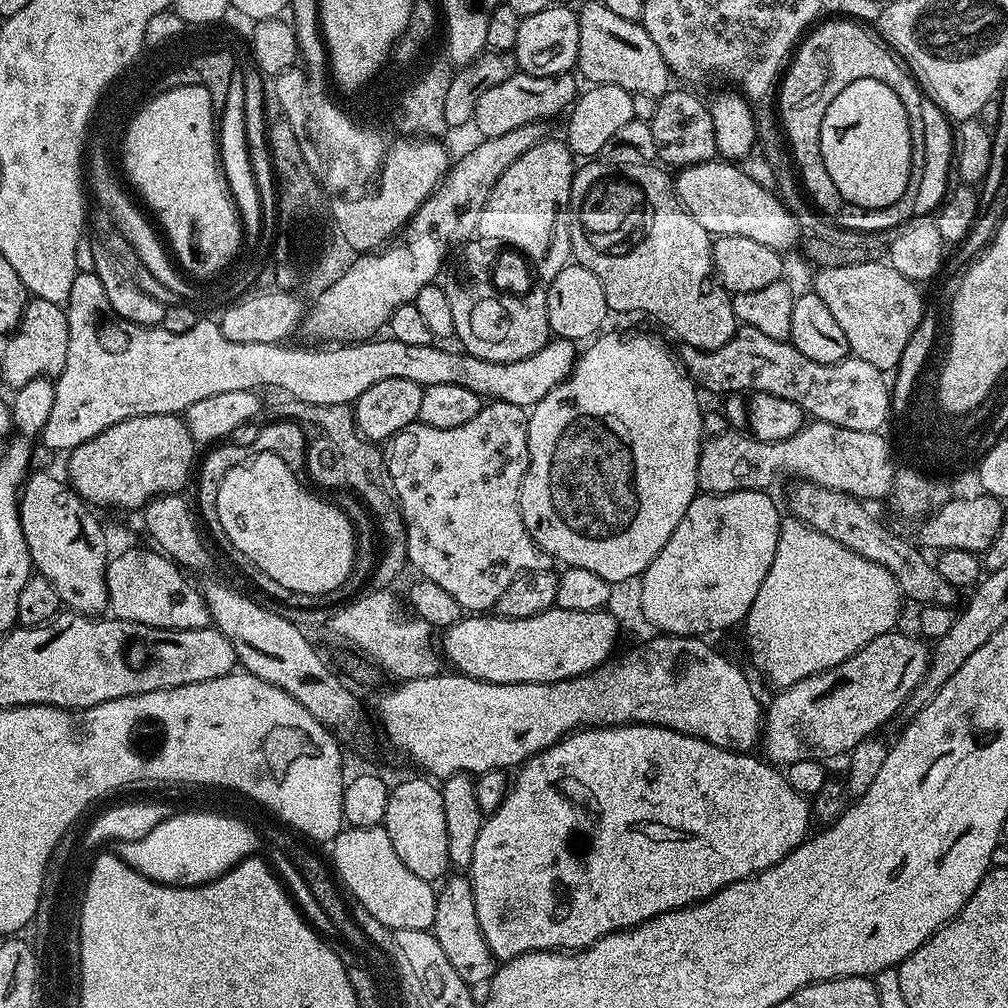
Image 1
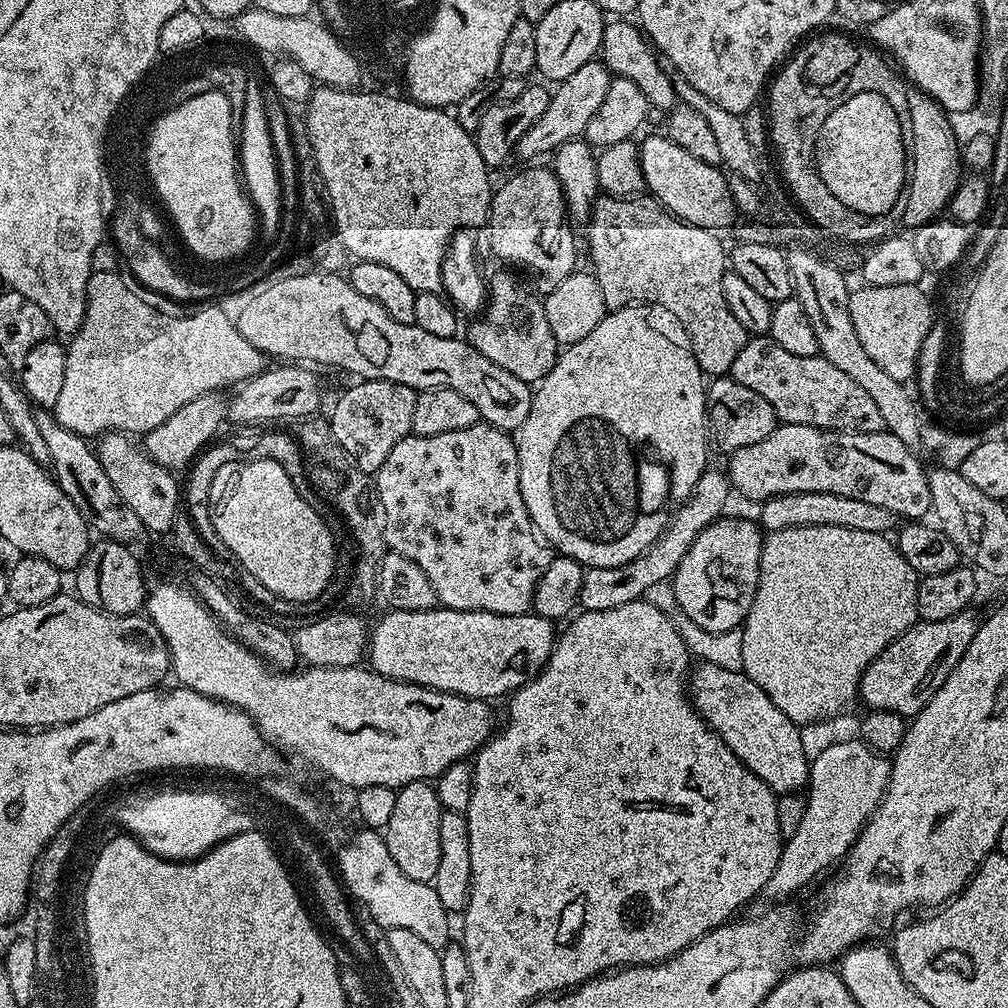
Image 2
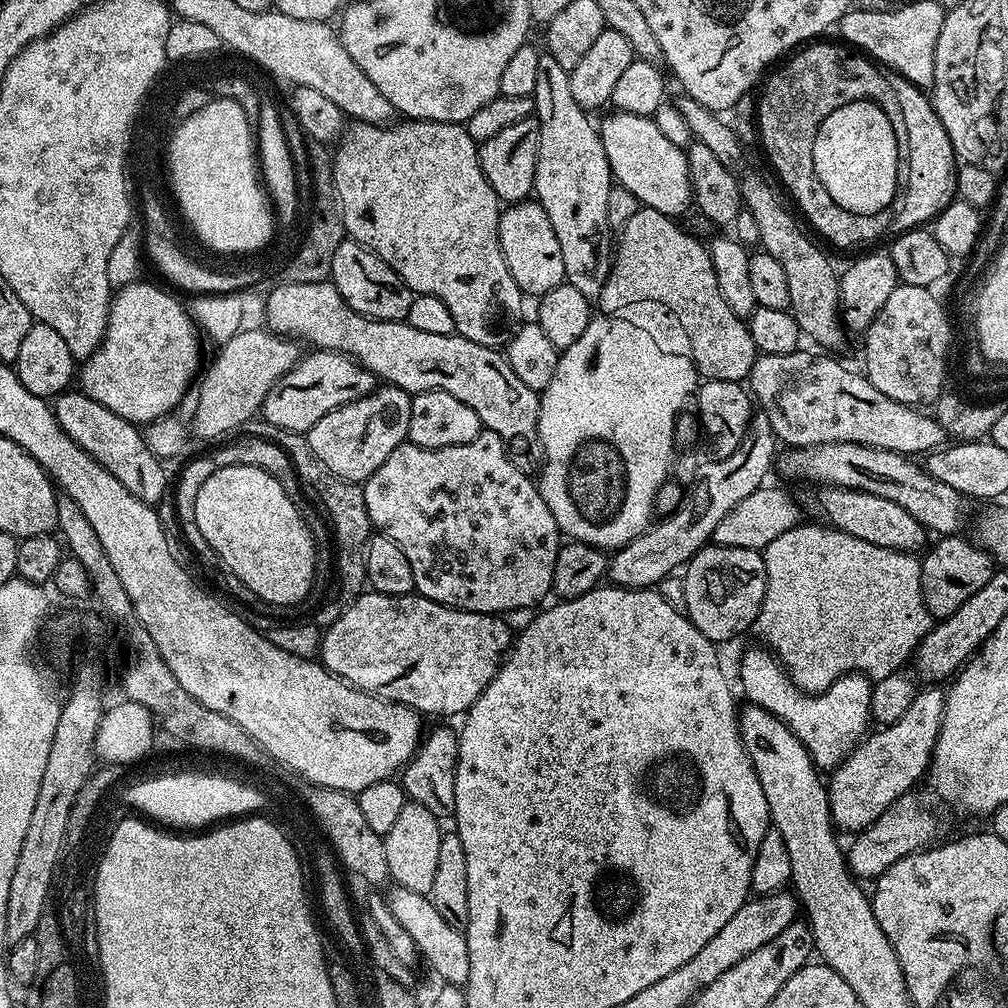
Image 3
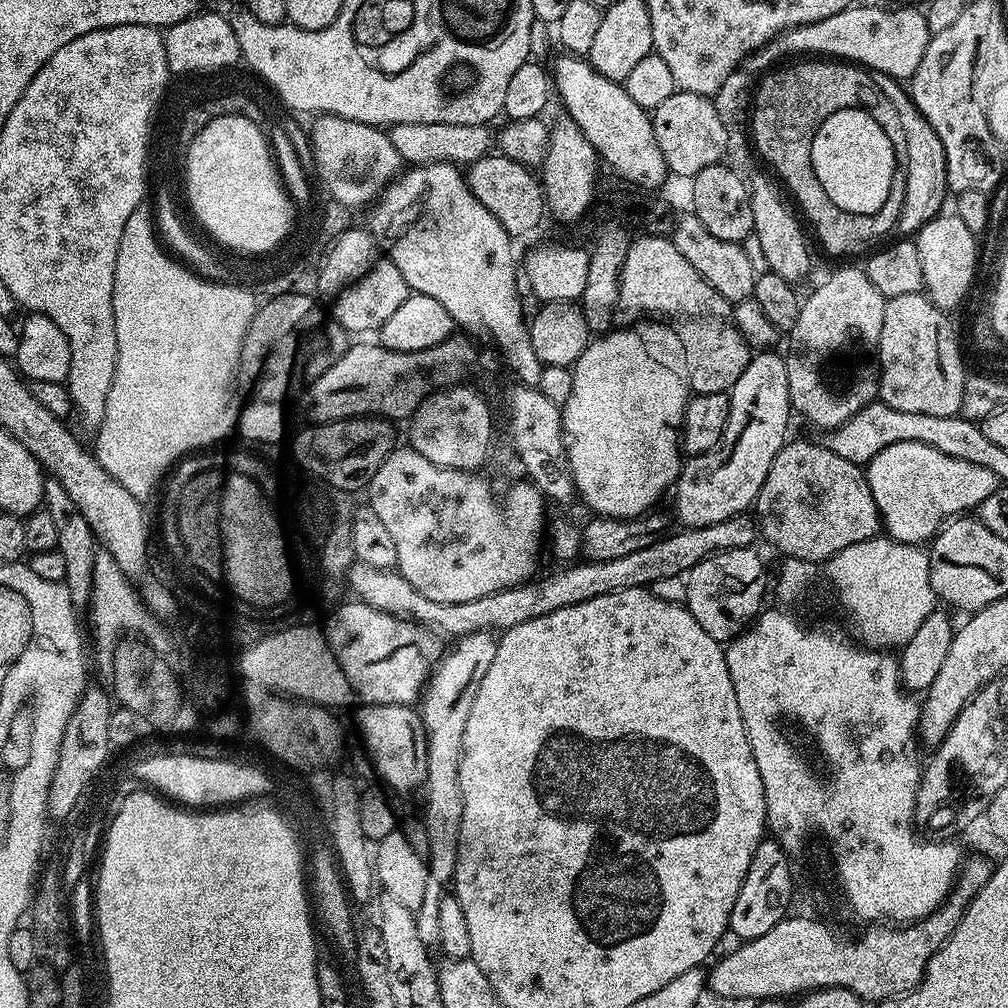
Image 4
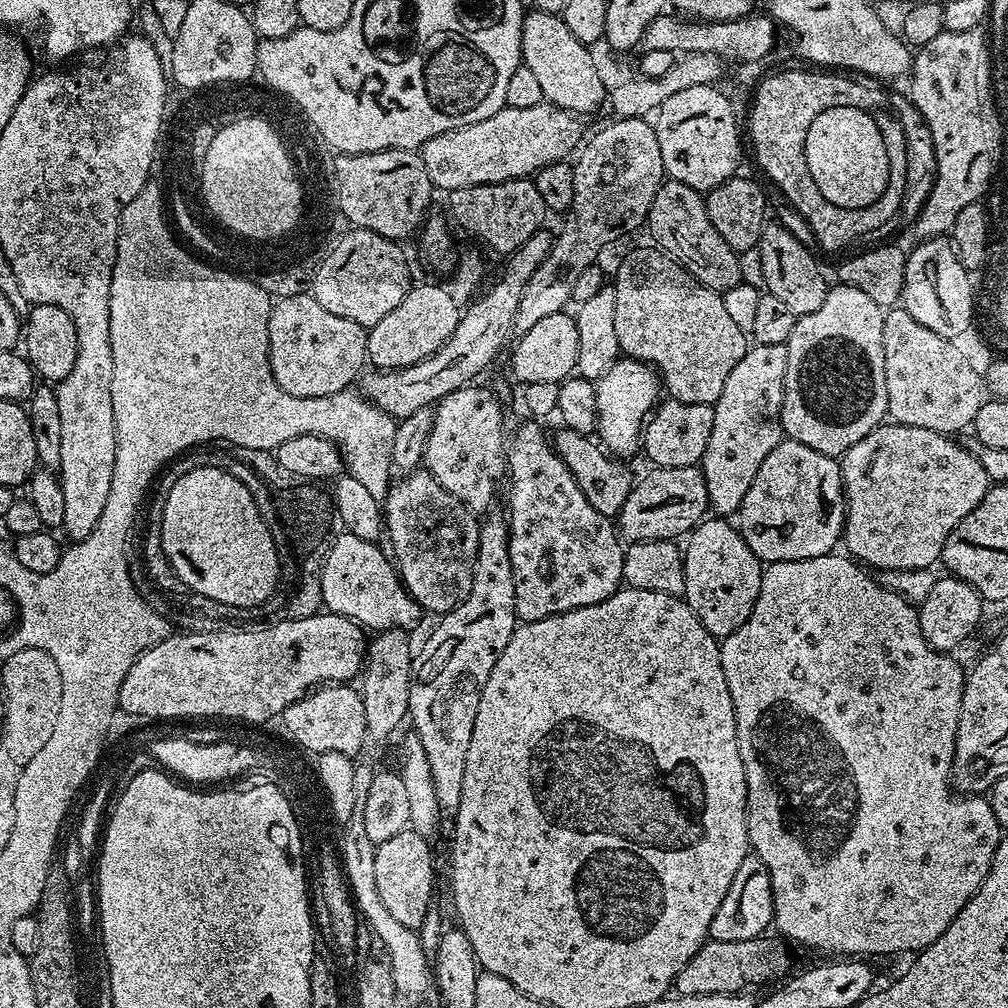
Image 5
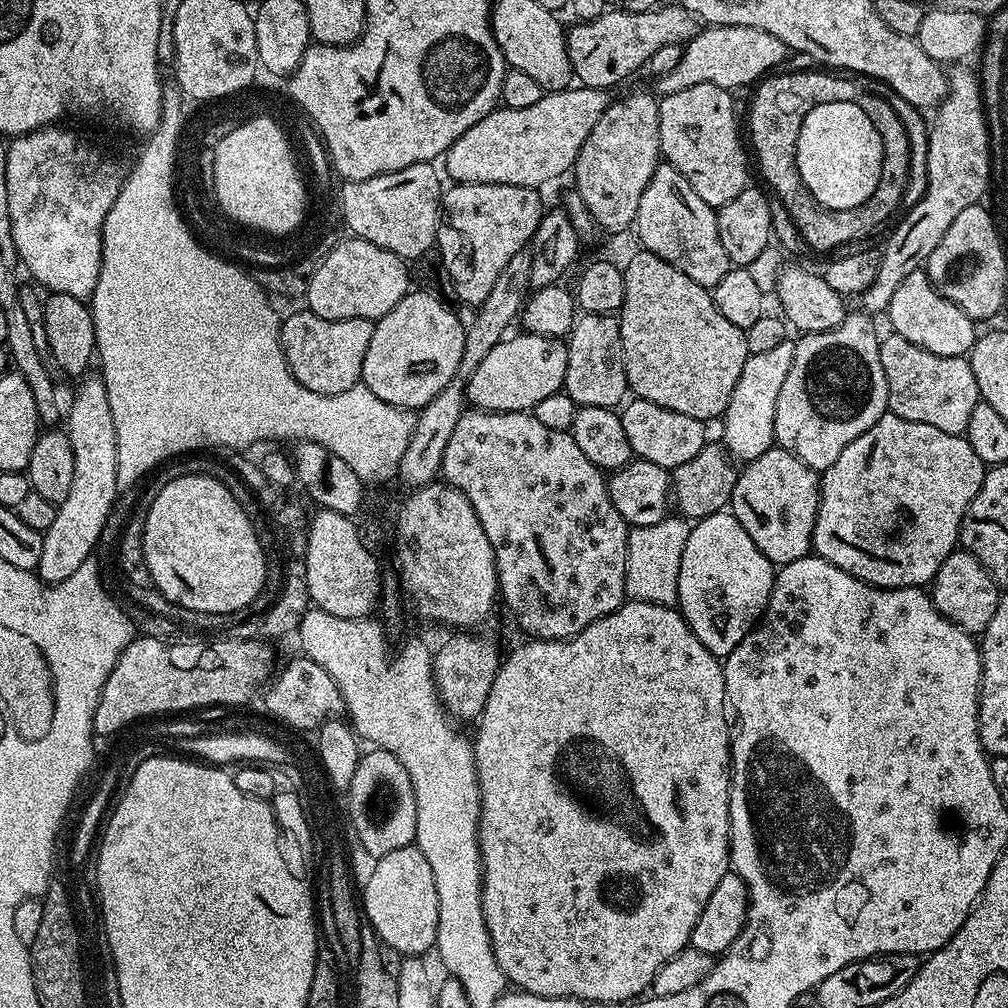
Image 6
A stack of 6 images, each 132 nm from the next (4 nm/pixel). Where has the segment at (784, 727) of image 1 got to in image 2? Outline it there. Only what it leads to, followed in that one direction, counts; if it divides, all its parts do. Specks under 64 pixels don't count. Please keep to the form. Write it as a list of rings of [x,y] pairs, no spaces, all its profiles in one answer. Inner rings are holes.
[[[965,610],[951,620],[920,620],[911,624],[897,640],[890,642],[862,674],[859,699],[864,708],[878,712],[893,712],[905,718],[920,713],[946,682],[950,670],[966,654],[978,627],[978,620]]]

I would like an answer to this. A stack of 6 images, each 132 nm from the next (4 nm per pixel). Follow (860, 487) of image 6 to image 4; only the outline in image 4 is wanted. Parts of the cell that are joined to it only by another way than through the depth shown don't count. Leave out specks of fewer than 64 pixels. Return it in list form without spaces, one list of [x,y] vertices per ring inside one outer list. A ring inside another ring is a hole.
[[[894,442],[894,446],[886,446],[886,450],[868,461],[866,475],[874,502],[880,511],[883,531],[891,539],[903,544],[923,545],[931,541],[938,531],[936,520],[943,521],[945,518],[971,513],[968,511],[977,509],[983,500],[994,494],[998,486],[996,475],[986,466],[962,462],[962,458],[950,458],[950,454],[942,454],[942,450],[934,450],[934,446],[926,446],[922,442]]]

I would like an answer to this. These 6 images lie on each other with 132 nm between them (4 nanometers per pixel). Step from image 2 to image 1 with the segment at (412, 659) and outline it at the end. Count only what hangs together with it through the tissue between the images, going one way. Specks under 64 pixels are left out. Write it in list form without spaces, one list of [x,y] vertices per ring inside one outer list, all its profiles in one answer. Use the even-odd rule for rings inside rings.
[[[550,607],[542,614],[531,616],[530,618],[518,618],[517,620],[509,620],[506,616],[498,616],[495,614],[468,614],[465,615],[456,624],[452,624],[443,629],[444,636],[444,656],[453,664],[455,671],[462,676],[469,676],[475,680],[485,680],[491,684],[553,684],[559,680],[574,680],[577,676],[589,675],[602,665],[605,665],[608,655],[616,648],[616,639],[620,636],[620,624],[611,616],[611,611],[601,610],[598,612],[587,612],[586,610],[566,610],[565,608]]]

